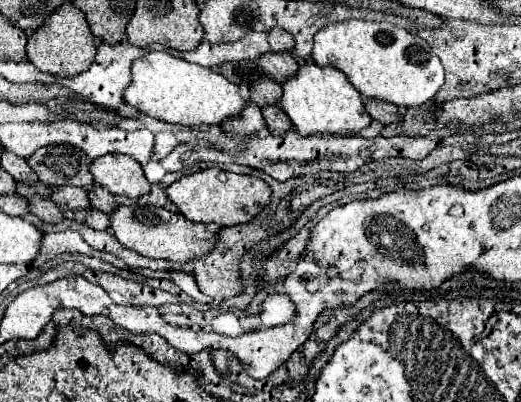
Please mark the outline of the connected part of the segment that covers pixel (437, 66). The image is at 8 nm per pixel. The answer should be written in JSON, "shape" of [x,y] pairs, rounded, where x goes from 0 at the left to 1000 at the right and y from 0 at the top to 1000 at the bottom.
{"shape":[[[668,47],[618,67],[603,87],[599,147],[610,162],[653,172],[699,241],[722,241],[775,266],[825,251],[852,206],[852,167],[829,117],[810,92],[741,52]]]}

